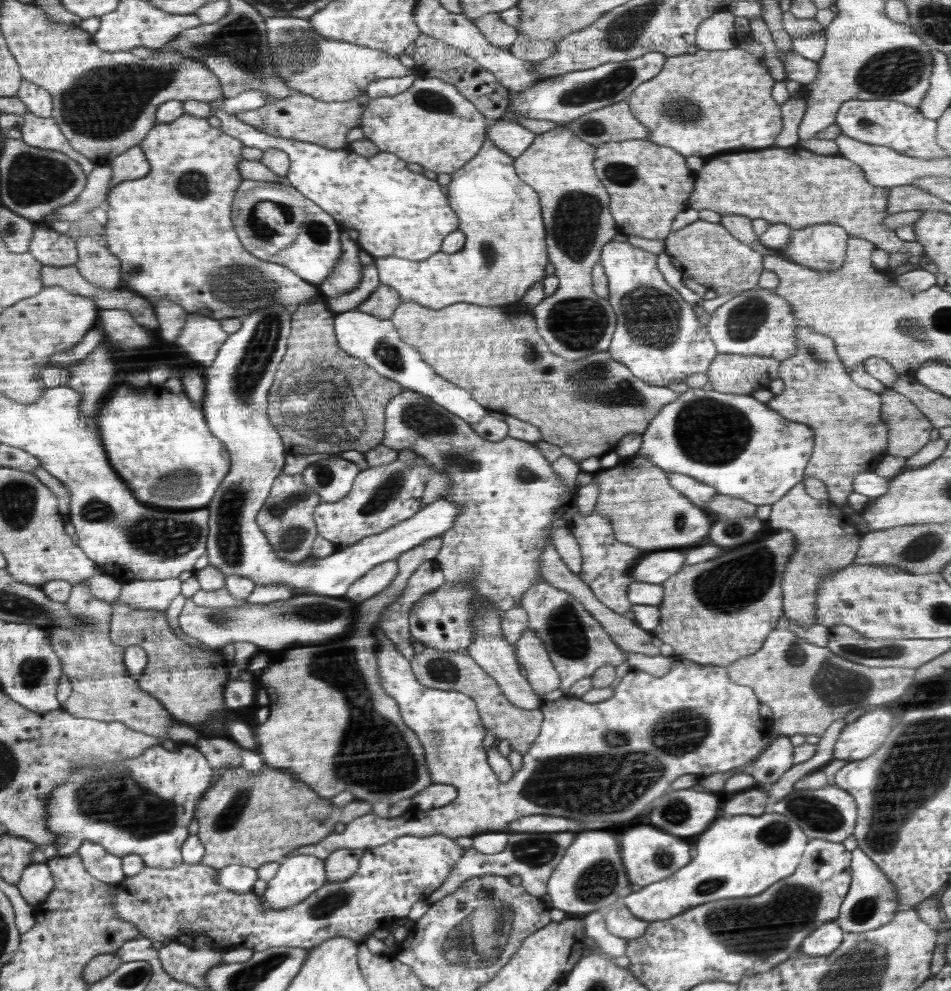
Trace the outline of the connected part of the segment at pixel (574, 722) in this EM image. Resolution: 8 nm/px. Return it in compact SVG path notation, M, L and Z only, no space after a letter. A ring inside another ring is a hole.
M376 627L374 629L374 637L376 642L376 660L378 662L378 678L380 687L388 694L390 697L394 698L394 701L399 706L400 717L404 722L404 725L410 730L416 733L420 745L425 752L425 762L428 766L430 772L430 780L432 784L450 784L450 786L456 787L458 789L458 796L446 804L446 806L440 806L440 808L434 808L434 810L419 810L413 808L411 811L406 811L401 816L395 818L379 818L373 812L370 814L365 814L365 816L356 818L350 823L346 823L346 830L336 833L330 833L328 836L324 837L320 842L316 844L309 844L308 846L300 846L296 850L292 850L290 854L286 857L292 857L292 855L312 855L319 859L325 859L330 856L332 852L336 849L365 849L372 850L374 847L382 846L387 842L390 842L400 836L434 836L434 834L442 834L444 836L450 837L452 839L458 836L475 836L480 833L485 833L486 831L502 831L508 832L508 826L510 822L518 820L520 818L532 815L545 815L554 816L561 818L568 818L568 820L578 820L578 822L606 822L606 824L618 824L618 822L630 822L632 818L636 818L644 808L634 808L636 802L640 802L646 794L652 794L654 798L658 798L658 794L662 796L664 792L670 791L670 785L676 778L684 776L684 774L695 774L702 778L714 773L725 773L732 768L742 768L744 764L750 763L750 760L760 756L762 751L768 748L770 742L770 735L772 725L766 722L760 716L761 703L758 701L756 694L748 686L740 686L737 683L731 682L728 678L728 670L726 667L719 667L714 665L701 665L691 660L678 657L674 657L672 661L672 666L670 671L664 674L662 677L656 677L642 670L631 669L624 677L622 677L622 682L615 688L614 695L612 698L607 699L605 702L598 702L595 704L587 704L582 700L566 695L559 700L554 702L544 702L539 706L538 710L543 713L543 722L540 728L540 734L536 737L533 742L533 746L530 751L523 757L522 768L514 772L514 776L508 780L508 782L500 782L496 778L496 774L490 768L487 762L487 754L482 748L482 741L485 736L485 729L482 727L482 720L480 719L478 710L476 709L475 703L466 695L457 691L446 691L446 690L435 690L430 687L423 686L421 683L417 682L417 678L414 676L411 670L411 661L407 659L398 649L396 649L395 644L387 638L383 631ZM584 766L590 766L588 774L584 770Z

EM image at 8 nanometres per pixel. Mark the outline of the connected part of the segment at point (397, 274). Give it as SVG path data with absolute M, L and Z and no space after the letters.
M488 137L474 158L462 168L451 174L448 184L449 206L459 219L459 230L464 234L465 244L462 250L445 256L439 254L425 261L412 261L394 256L374 259L379 282L388 285L400 293L400 302L414 301L431 309L441 309L457 302L466 302L478 306L510 306L536 284L546 278L548 250L546 230L541 214L541 205L537 192L518 178L514 170L514 158L498 149Z

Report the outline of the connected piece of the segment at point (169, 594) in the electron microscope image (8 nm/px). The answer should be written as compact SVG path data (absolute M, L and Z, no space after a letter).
M178 578L136 580L121 585L121 591L116 601L140 609L166 611L173 606L174 598L180 592L181 581Z

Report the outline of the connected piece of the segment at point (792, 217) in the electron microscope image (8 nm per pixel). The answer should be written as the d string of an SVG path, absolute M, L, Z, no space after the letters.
M798 144L786 148L774 146L709 159L695 175L688 207L696 211L710 209L719 215L740 214L769 224L786 224L792 230L834 224L850 237L864 238L888 254L894 251L908 251L910 256L923 254L920 244L901 240L895 230L883 224L889 216L890 189L870 184L862 168L840 154L822 156Z

